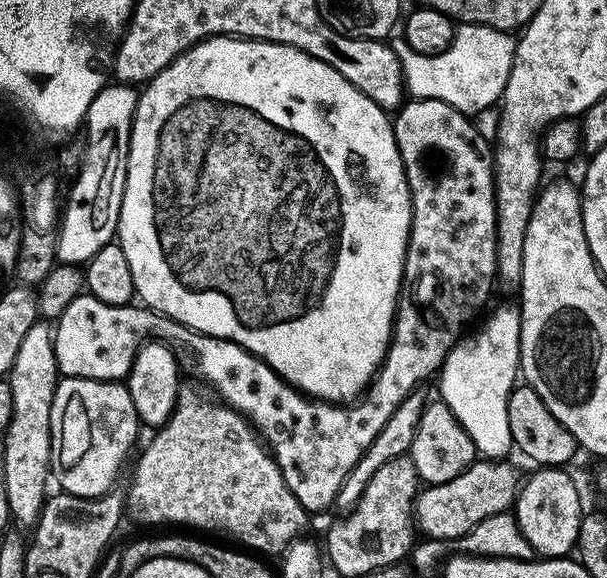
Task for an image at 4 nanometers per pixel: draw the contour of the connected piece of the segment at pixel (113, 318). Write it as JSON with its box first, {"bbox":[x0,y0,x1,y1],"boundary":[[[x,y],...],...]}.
{"bbox":[53,98,497,512],"boundary":[[[415,98],[414,100],[404,101],[394,115],[393,125],[397,148],[405,168],[407,187],[411,193],[411,235],[407,241],[407,255],[403,265],[403,288],[399,296],[399,304],[395,308],[395,328],[391,332],[391,345],[388,346],[387,354],[384,356],[381,365],[379,365],[379,370],[375,373],[375,377],[372,378],[370,386],[367,387],[365,397],[362,400],[356,400],[350,404],[332,404],[309,398],[301,391],[295,389],[295,387],[290,386],[281,376],[277,376],[277,372],[273,372],[273,368],[269,368],[269,364],[261,361],[256,354],[251,354],[245,348],[241,348],[236,342],[230,342],[224,338],[214,338],[208,334],[198,334],[198,332],[190,330],[180,322],[174,322],[171,318],[164,318],[163,315],[157,314],[153,310],[148,310],[142,305],[114,306],[113,304],[105,304],[86,292],[79,294],[77,300],[73,300],[73,304],[69,304],[69,308],[65,308],[65,312],[61,312],[61,316],[53,326],[55,363],[60,375],[65,378],[88,378],[89,380],[101,380],[102,382],[118,382],[126,379],[127,373],[130,372],[131,365],[135,359],[135,353],[138,352],[139,347],[144,342],[148,340],[161,341],[171,349],[180,371],[184,375],[192,374],[195,377],[192,379],[196,383],[206,384],[222,401],[243,415],[254,426],[255,433],[263,439],[267,449],[275,457],[277,468],[281,468],[281,476],[285,476],[285,484],[289,484],[289,492],[293,492],[293,496],[297,496],[297,500],[308,512],[332,509],[335,506],[337,492],[341,492],[341,484],[345,484],[345,476],[349,476],[349,472],[353,472],[353,464],[357,464],[357,460],[361,460],[361,456],[365,456],[365,448],[369,448],[369,444],[373,444],[373,439],[376,438],[377,432],[381,432],[381,428],[385,428],[385,420],[389,420],[389,416],[393,416],[393,408],[397,408],[397,404],[401,404],[401,400],[405,400],[409,395],[416,393],[419,385],[430,374],[431,377],[438,375],[439,367],[443,365],[445,356],[452,350],[455,343],[464,337],[465,331],[468,329],[466,326],[470,324],[471,317],[486,304],[487,297],[491,294],[491,285],[497,282],[497,271],[495,268],[495,261],[497,260],[497,212],[495,211],[495,159],[493,157],[492,143],[483,139],[475,131],[474,121],[464,114],[463,111],[453,108],[441,100],[433,100],[432,98]]]}

